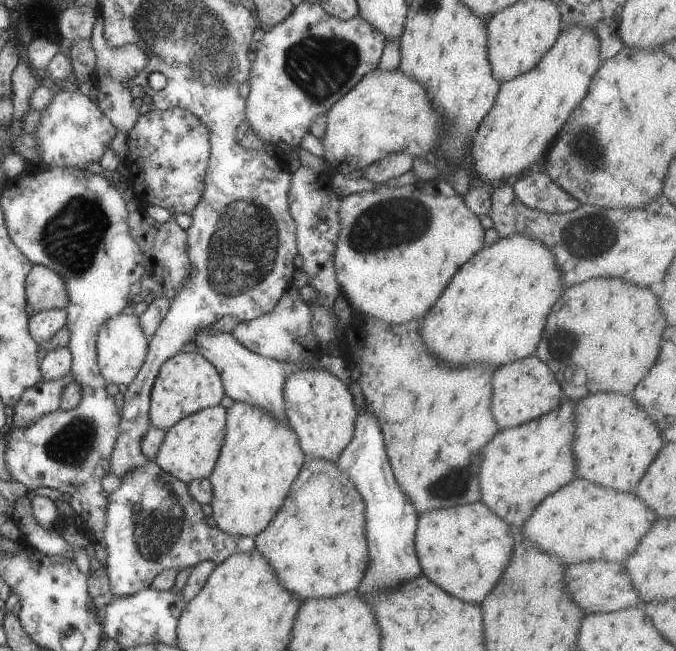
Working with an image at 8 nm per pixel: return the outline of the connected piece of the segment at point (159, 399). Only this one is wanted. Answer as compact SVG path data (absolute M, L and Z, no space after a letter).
M179 351L159 367L149 395L148 417L151 427L167 430L180 418L216 405L224 392L215 367L199 354Z

